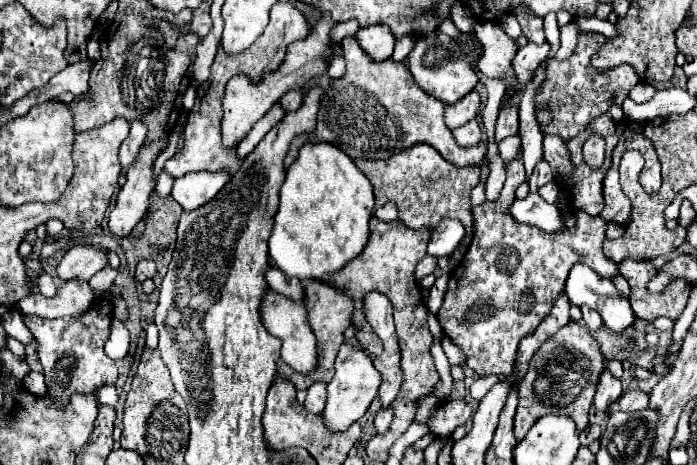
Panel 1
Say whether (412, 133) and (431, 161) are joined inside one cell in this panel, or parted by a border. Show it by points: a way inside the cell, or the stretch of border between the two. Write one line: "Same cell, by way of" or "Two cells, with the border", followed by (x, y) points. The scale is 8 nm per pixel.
Two cells, with the border (401, 152), (411, 148), (411, 146), (415, 146), (415, 144), (428, 144), (451, 164)

